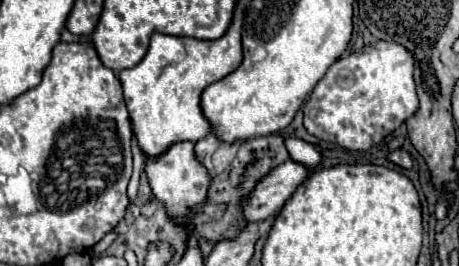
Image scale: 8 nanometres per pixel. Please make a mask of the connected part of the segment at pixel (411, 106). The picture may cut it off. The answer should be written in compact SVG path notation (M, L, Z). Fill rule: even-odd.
M375 41L349 57L337 59L303 107L305 129L351 151L375 147L417 113L419 99L413 71L415 55L395 41Z

